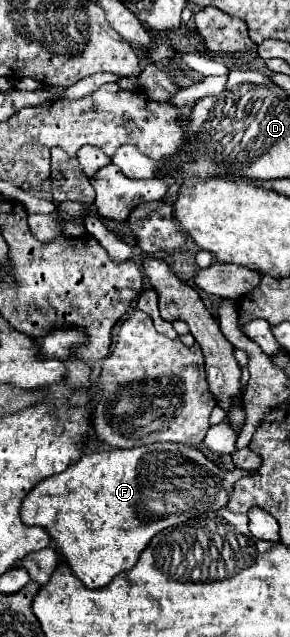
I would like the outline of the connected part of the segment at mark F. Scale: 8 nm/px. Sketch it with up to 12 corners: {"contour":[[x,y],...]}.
{"contour":[[173,442],[85,452],[25,496],[87,588],[235,480]]}

